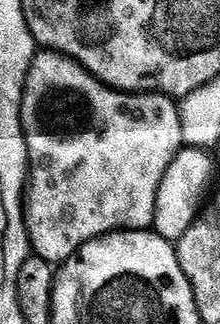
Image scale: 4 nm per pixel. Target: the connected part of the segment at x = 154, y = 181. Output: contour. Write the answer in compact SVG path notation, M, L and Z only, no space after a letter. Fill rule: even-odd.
M39 50L31 61L27 72L27 82L23 85L23 105L19 115L23 123L23 133L27 139L27 158L29 161L29 187L25 192L25 219L27 222L27 239L34 255L46 256L47 261L56 266L62 265L64 254L73 254L82 244L88 244L98 236L107 236L111 232L142 232L150 229L155 222L155 207L159 197L159 187L171 169L175 157L183 151L183 123L179 113L178 103L170 96L154 94L132 94L119 92L116 88L100 82L96 76L89 74L75 60L62 56L60 52Z

